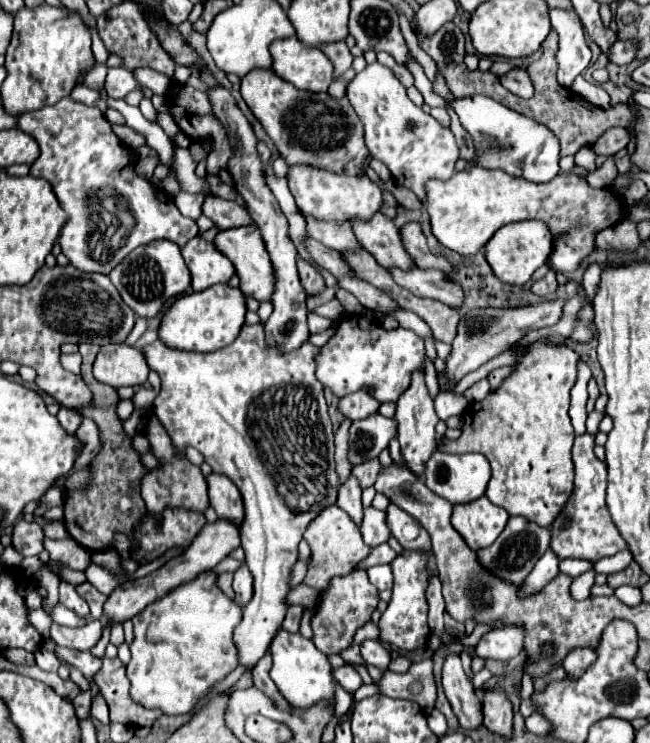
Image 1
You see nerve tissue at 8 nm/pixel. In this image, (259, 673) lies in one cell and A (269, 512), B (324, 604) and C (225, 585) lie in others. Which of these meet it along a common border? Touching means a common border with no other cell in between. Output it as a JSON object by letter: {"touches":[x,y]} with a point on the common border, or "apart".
{"A":{"touches":[259,659]},"B":"apart","C":"apart"}

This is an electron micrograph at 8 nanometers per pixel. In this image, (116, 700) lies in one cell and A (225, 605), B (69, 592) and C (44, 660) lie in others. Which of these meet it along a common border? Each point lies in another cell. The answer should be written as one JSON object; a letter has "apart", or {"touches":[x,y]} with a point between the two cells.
{"A":{"touches":[132,697]},"B":"apart","C":"apart"}

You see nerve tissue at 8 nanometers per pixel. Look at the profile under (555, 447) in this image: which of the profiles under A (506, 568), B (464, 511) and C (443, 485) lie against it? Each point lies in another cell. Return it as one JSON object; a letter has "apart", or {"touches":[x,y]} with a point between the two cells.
{"A":{"touches":[530,520]},"B":{"touches":[497,505]},"C":{"touches":[473,452]}}

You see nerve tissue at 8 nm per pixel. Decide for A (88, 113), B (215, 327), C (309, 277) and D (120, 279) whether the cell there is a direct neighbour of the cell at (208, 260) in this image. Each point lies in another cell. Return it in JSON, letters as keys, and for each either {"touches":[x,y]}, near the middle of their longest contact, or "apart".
{"A":{"touches":[190,240]},"B":{"touches":[210,286]},"C":"apart","D":{"touches":[186,266]}}

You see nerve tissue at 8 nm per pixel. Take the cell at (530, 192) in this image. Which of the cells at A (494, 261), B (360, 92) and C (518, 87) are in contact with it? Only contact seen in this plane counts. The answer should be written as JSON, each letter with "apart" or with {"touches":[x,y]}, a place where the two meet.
{"A":{"touches":[522,220]},"B":{"touches":[435,180]},"C":"apart"}

